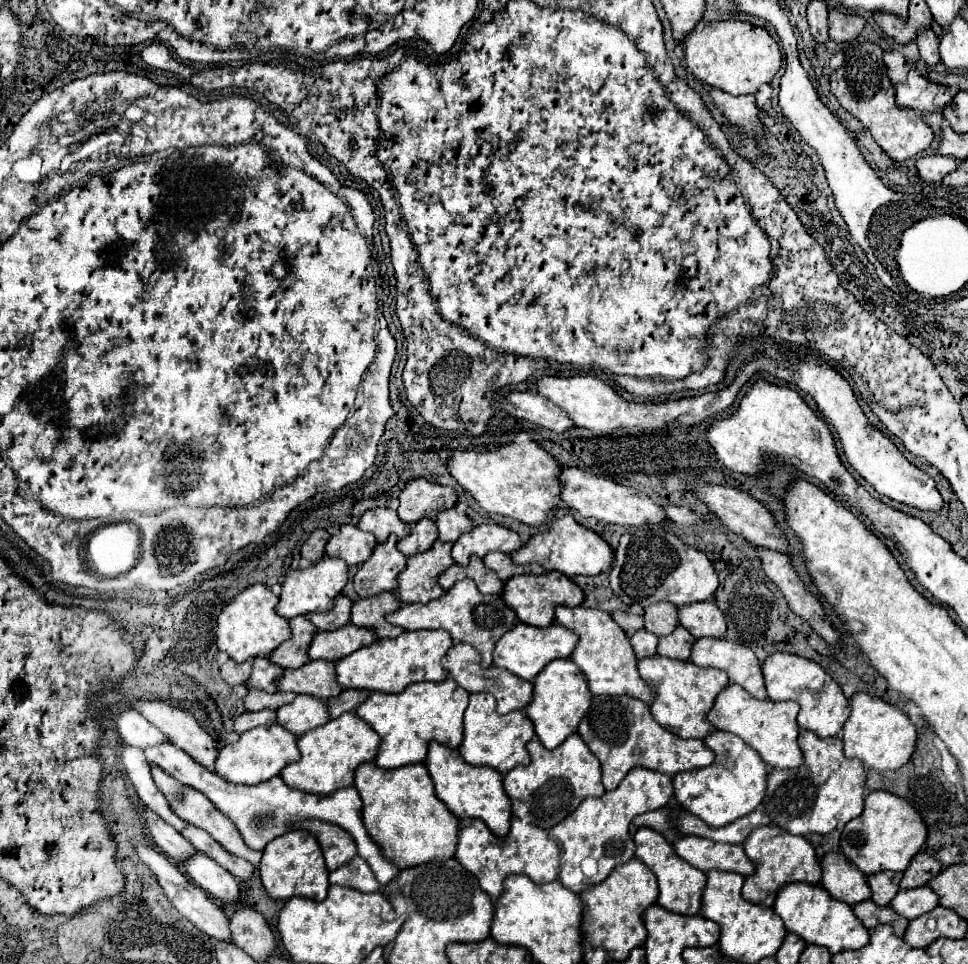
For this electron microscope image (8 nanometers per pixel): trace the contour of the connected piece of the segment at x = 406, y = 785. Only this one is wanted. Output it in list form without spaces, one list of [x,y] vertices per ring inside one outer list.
[[[364,762],[354,772],[354,786],[364,802],[362,818],[368,834],[398,868],[412,868],[428,860],[454,856],[458,818],[432,792],[432,780],[424,764],[418,762],[386,770],[374,762]]]

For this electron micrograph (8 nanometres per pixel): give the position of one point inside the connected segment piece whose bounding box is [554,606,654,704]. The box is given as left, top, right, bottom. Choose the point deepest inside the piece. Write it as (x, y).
(603, 653)

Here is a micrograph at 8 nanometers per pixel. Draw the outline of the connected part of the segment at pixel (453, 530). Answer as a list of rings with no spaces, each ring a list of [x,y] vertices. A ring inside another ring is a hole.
[[[450,508],[450,510],[438,512],[436,526],[438,526],[438,538],[442,542],[454,544],[460,538],[460,534],[464,534],[472,528],[472,522],[466,514],[458,514],[454,508]]]

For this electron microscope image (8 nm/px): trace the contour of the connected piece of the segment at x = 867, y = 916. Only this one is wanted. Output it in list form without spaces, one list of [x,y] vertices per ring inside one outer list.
[[[862,900],[858,904],[852,906],[856,918],[862,922],[864,928],[874,928],[876,924],[890,924],[894,928],[894,934],[896,936],[902,936],[906,926],[908,926],[908,920],[898,916],[896,912],[892,912],[888,906],[876,906],[872,904],[872,900]]]

